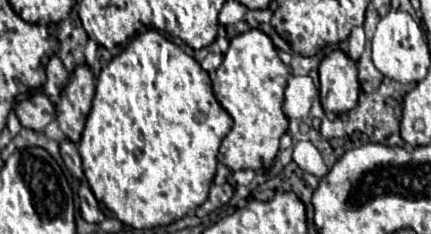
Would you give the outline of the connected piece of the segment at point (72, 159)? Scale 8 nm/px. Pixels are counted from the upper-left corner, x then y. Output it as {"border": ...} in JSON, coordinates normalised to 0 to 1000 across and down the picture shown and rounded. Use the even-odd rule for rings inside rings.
{"border":[[[146,594],[137,611],[137,645],[142,645],[142,671],[151,688],[151,714],[169,739],[174,765],[193,765],[193,722],[188,722],[188,671],[179,654],[179,620],[160,594]]]}

